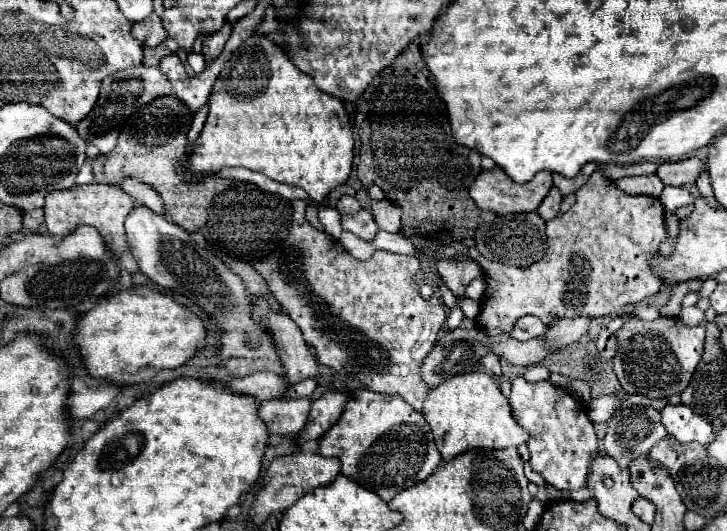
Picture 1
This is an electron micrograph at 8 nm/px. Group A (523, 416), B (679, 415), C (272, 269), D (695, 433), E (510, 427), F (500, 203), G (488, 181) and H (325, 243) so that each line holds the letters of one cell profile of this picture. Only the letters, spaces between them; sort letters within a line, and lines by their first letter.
A
B D
C H
E
F G

